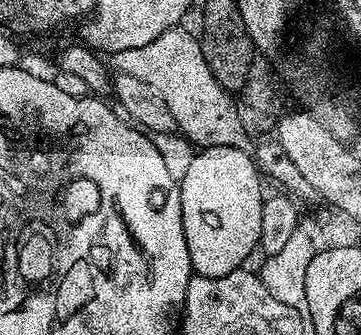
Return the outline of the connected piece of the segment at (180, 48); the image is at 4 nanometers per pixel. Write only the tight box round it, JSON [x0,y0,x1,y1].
[111,27,251,148]

